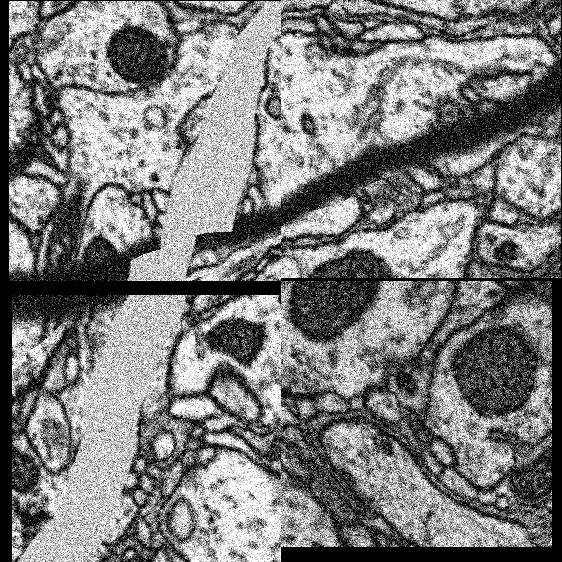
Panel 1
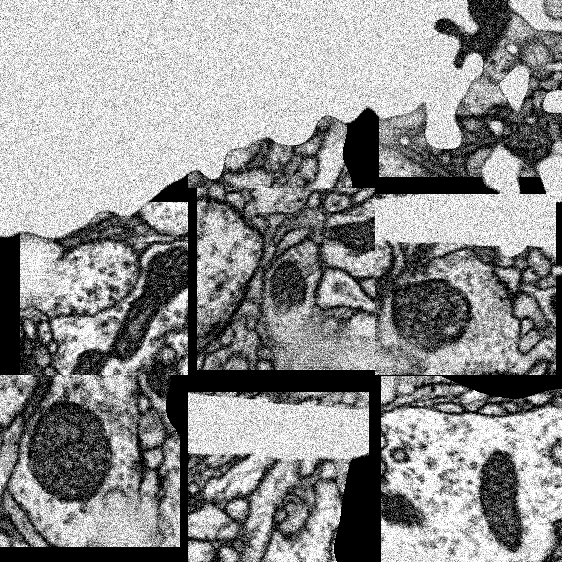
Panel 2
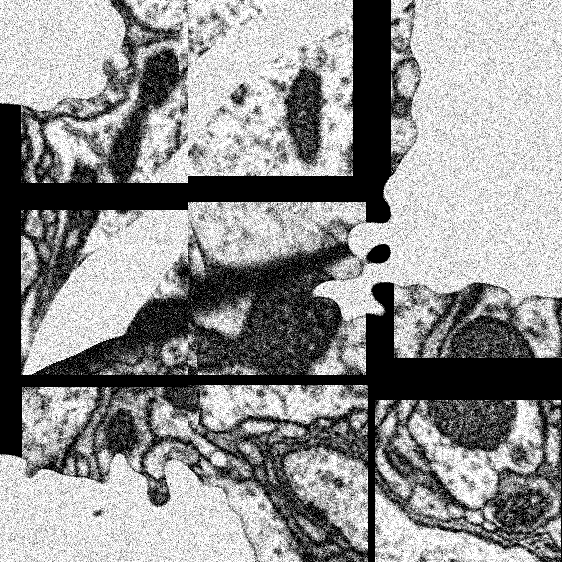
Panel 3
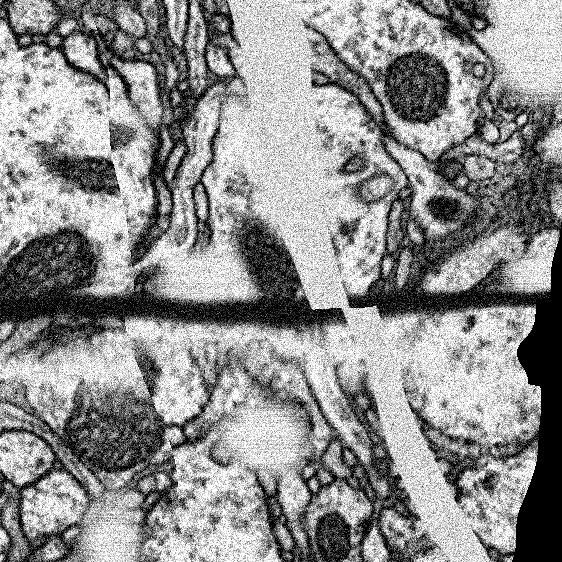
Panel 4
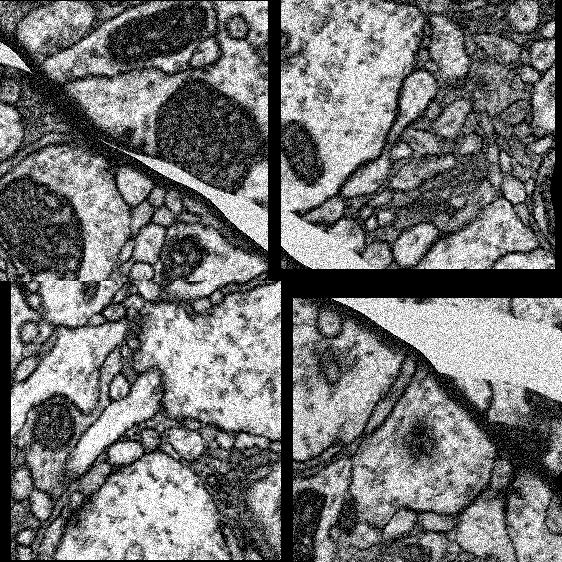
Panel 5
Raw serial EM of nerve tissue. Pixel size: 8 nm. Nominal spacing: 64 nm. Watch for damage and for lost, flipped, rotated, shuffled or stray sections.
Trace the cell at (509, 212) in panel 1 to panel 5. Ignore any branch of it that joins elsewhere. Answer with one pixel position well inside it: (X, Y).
(412, 246)

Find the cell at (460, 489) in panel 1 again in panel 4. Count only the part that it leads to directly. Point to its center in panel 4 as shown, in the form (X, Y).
(477, 167)

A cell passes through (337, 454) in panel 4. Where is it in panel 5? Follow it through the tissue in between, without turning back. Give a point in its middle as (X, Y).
(23, 487)

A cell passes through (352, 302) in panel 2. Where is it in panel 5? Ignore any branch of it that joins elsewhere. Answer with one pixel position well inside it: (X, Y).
(120, 387)

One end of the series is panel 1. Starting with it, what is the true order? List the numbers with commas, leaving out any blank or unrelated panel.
1, 3, 2, 4, 5

